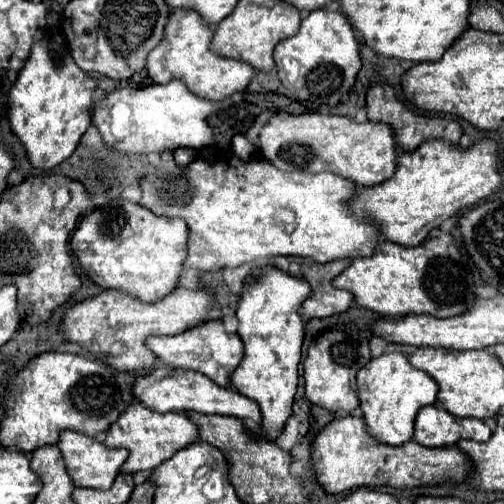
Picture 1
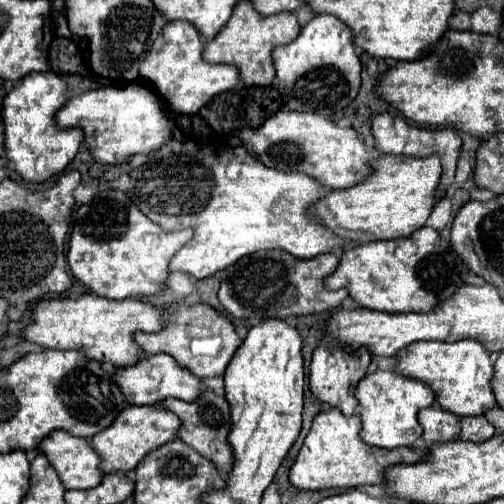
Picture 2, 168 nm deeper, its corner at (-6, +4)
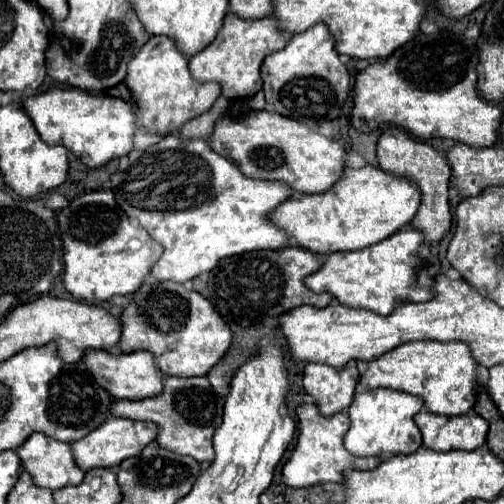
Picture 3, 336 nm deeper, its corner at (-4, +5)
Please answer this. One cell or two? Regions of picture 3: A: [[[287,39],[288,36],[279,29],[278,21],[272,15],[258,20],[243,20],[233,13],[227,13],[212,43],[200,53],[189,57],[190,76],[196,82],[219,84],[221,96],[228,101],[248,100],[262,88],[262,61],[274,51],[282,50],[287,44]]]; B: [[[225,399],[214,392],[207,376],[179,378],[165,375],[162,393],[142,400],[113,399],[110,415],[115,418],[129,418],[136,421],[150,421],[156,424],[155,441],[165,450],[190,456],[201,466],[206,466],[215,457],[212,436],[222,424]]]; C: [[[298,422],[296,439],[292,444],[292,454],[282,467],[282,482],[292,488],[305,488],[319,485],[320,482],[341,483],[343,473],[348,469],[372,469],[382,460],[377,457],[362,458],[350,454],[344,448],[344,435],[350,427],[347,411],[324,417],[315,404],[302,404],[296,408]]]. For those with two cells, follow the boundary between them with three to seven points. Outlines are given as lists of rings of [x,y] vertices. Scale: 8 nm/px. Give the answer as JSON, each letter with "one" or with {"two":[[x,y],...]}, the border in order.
{"A":"one","B":"one","C":"one"}

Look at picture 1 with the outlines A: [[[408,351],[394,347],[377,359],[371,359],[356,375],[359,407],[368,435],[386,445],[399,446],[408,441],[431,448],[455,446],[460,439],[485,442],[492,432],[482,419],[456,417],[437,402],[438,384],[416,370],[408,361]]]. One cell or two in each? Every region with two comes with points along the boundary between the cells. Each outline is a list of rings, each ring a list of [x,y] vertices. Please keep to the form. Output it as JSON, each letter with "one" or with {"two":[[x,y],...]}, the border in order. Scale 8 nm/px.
{"A":{"two":[[435,403],[425,405],[415,415],[413,439]]}}

